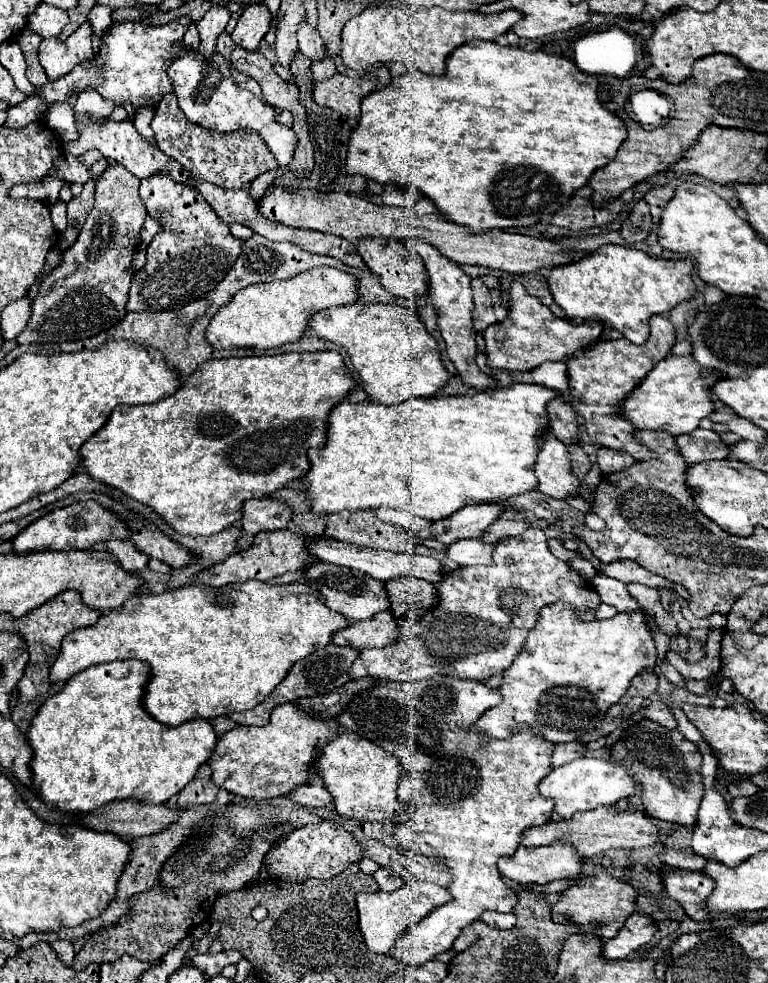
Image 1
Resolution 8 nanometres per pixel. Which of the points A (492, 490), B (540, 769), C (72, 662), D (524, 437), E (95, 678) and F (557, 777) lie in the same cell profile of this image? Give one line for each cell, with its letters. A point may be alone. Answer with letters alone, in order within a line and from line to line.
A D
B
C
E
F

